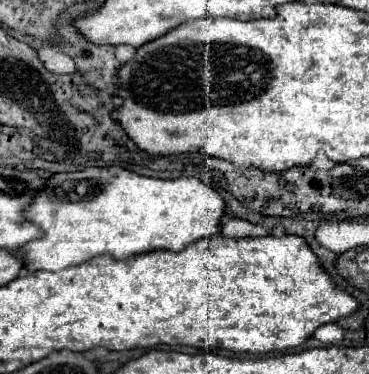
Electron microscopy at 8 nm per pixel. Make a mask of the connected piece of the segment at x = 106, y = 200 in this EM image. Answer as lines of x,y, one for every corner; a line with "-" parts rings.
120,166
86,168
80,172
66,172
52,176
52,182
48,182
48,190
40,192
40,198
36,198
36,202
32,204
32,214
28,214
32,222
40,222
44,238
28,242
28,246
24,246
18,254
24,258
24,262
28,262
26,268
30,270
58,272
104,254
112,256
114,260
126,260
130,256
148,254
156,250
180,252
188,244
200,238
222,234
224,216
226,216
224,198
212,188
208,188
196,176
160,180
160,178
140,176

